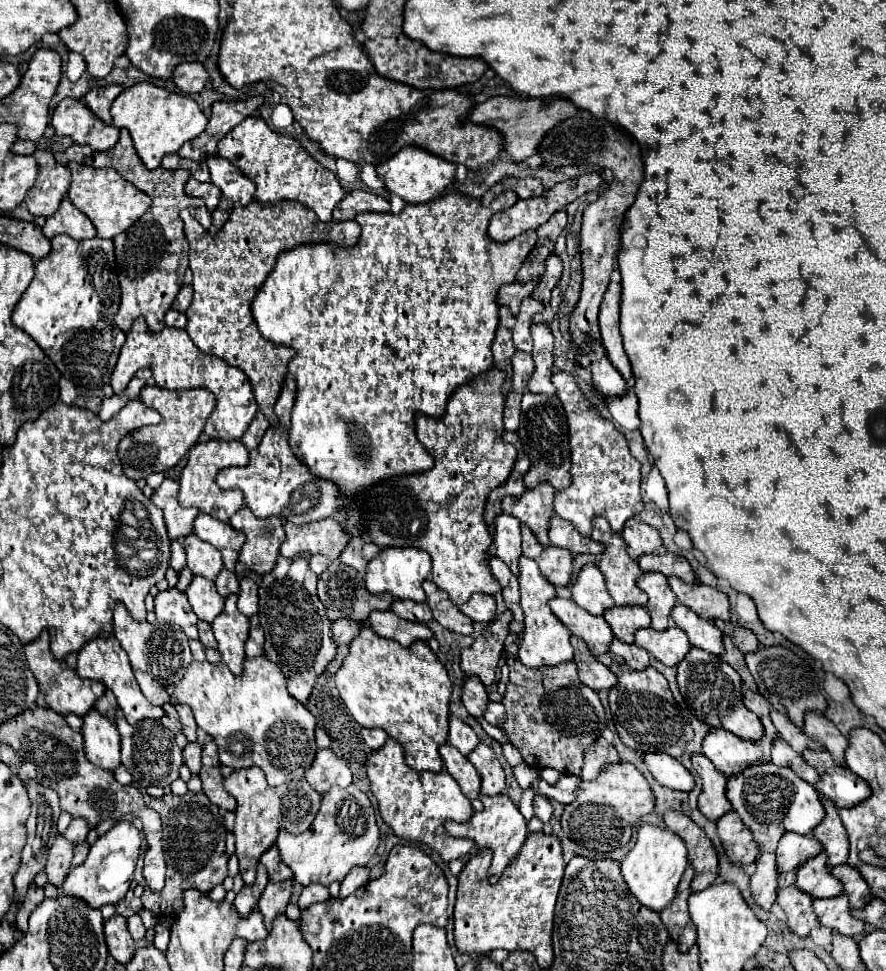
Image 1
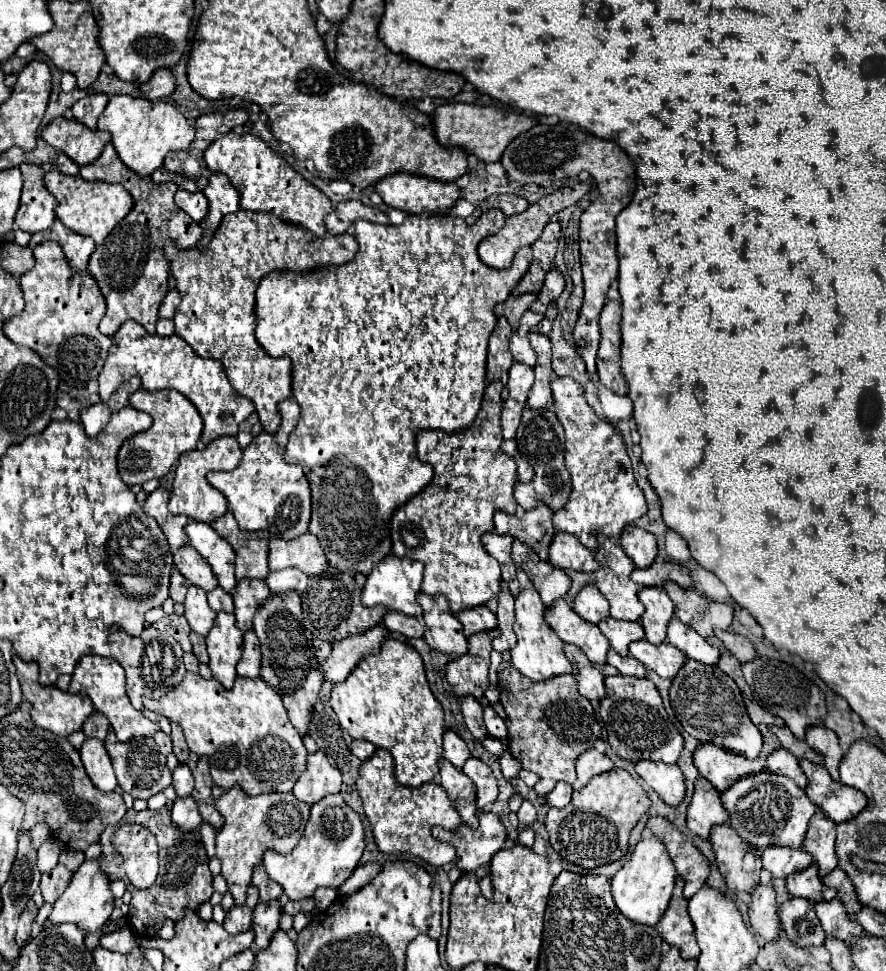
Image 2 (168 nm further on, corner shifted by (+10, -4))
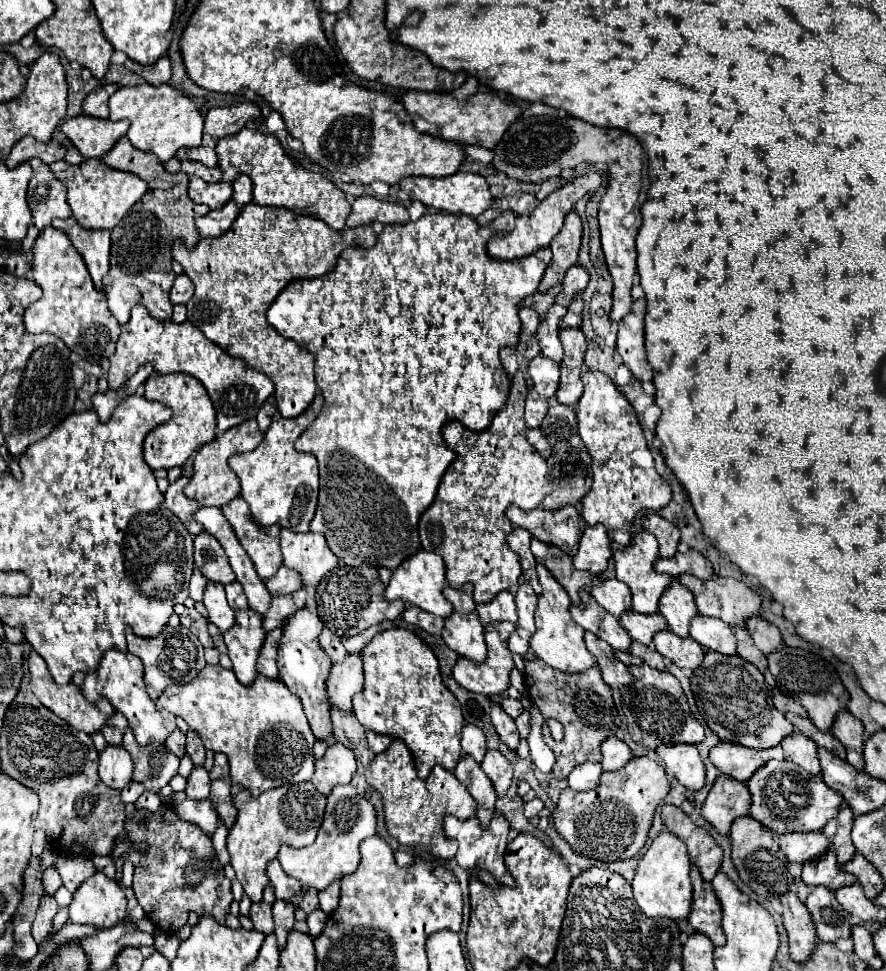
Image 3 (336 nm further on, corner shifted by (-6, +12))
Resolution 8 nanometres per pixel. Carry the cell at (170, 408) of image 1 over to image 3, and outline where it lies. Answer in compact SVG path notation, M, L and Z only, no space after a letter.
M166 374L166 376L150 376L144 384L144 396L148 400L156 400L162 402L166 406L172 408L172 420L168 420L166 424L160 424L152 430L152 434L146 436L144 440L144 458L146 464L152 470L160 470L160 468L174 468L174 466L184 466L184 462L204 444L212 442L216 436L216 412L212 402L208 400L206 390L202 388L202 384L190 376L190 374Z

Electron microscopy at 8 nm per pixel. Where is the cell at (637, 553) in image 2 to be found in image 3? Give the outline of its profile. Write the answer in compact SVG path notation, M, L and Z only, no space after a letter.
M652 514L652 516L646 516L644 528L658 538L658 542L660 542L660 556L662 558L672 558L678 552L680 530L672 522L664 520L658 514Z

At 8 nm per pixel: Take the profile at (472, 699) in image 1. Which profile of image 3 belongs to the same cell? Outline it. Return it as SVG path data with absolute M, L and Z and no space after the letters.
M492 704L492 724L496 728L496 734L498 738L510 748L516 752L518 744L520 744L520 734L518 734L518 728L514 724L514 720L498 706L498 704Z

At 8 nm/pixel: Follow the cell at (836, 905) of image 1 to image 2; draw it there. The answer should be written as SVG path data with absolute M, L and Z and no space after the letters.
M836 898L830 902L816 902L814 904L816 916L828 936L848 940L848 938L858 938L862 934L860 924L848 918L844 904Z

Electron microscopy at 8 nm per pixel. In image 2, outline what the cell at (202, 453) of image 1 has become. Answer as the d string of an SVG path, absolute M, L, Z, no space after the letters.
M224 436L220 440L214 440L212 444L208 444L202 450L190 450L190 452L182 454L180 460L178 460L176 474L174 474L174 486L172 486L172 492L170 492L168 510L172 514L186 514L192 520L206 522L206 524L212 524L216 518L224 516L226 510L228 510L226 498L220 490L212 488L206 482L206 474L212 472L212 470L232 470L240 464L240 460L242 460L242 450L240 450L234 436Z

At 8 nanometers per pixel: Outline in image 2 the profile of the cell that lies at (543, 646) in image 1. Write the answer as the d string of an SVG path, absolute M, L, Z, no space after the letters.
M518 570L518 582L520 582L520 594L516 596L516 620L514 620L514 632L518 636L518 644L510 650L514 668L520 674L524 674L524 676L528 676L530 680L536 680L536 682L558 676L558 674L572 672L572 666L562 652L564 642L544 622L544 604L538 596L536 588L532 588L532 582L528 580L524 570Z

